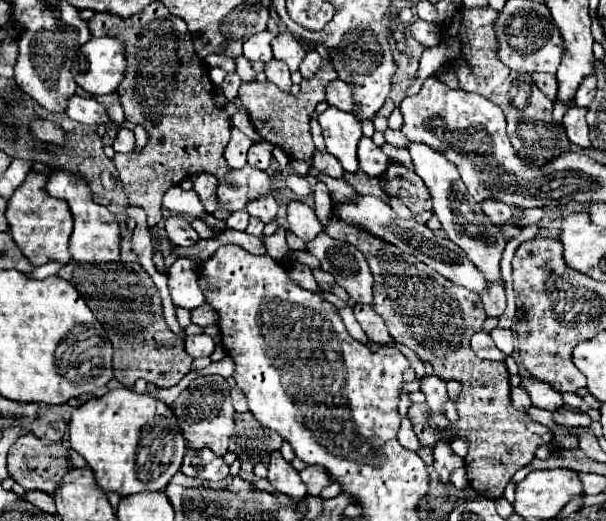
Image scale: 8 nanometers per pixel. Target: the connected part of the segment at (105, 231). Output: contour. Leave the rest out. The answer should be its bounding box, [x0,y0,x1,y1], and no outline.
[46,170,120,262]

